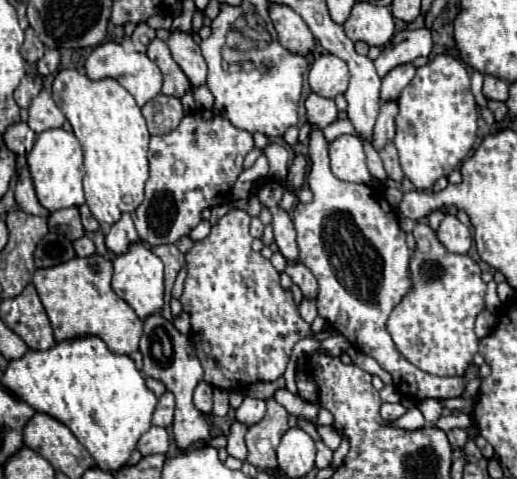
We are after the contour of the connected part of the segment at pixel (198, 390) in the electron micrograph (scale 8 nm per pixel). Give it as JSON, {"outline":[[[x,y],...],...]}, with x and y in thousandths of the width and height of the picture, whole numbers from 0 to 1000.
{"outline":[[[389,795],[381,808],[377,808],[377,820],[373,820],[373,841],[385,858],[393,862],[408,862],[408,850],[412,850],[412,833],[408,833],[408,820],[412,820],[412,808],[397,795]]]}

